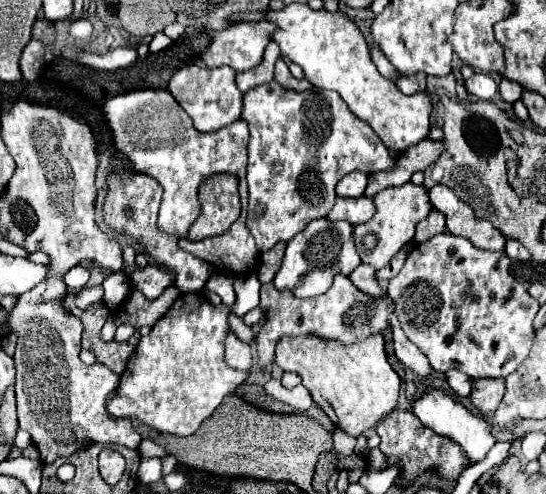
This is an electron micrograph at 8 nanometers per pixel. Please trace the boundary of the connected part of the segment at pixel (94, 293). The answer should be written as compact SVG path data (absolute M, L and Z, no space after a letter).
M102 286L83 289L77 294L76 306L80 309L86 309L92 304L101 301L103 295Z

